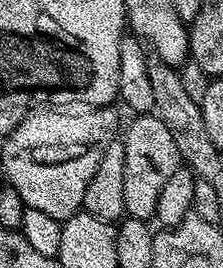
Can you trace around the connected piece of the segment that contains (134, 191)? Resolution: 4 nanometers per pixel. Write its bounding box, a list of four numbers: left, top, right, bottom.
[121,115,183,222]

